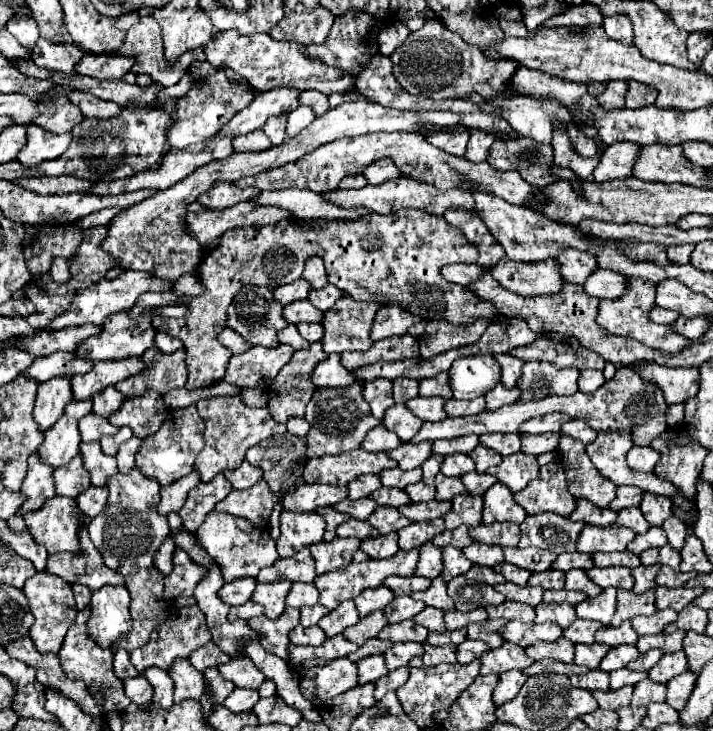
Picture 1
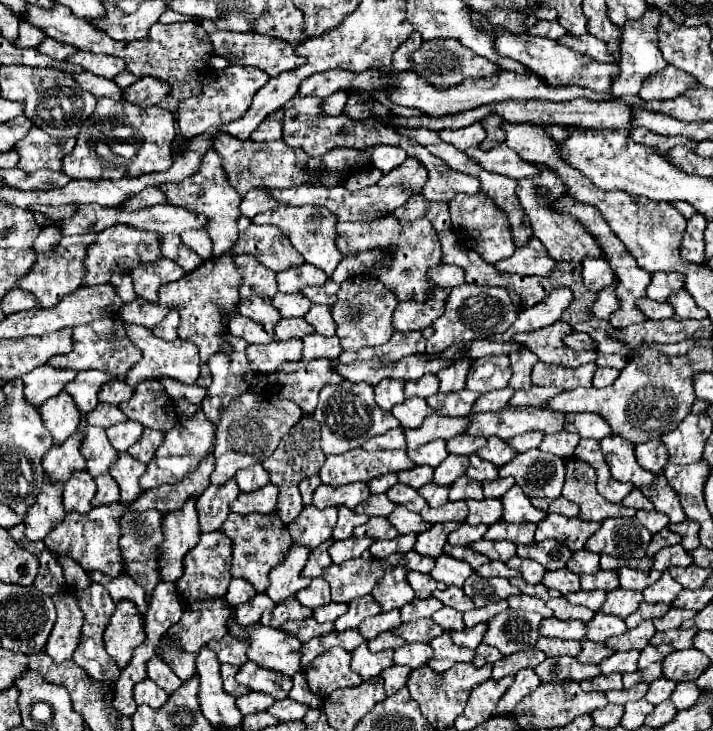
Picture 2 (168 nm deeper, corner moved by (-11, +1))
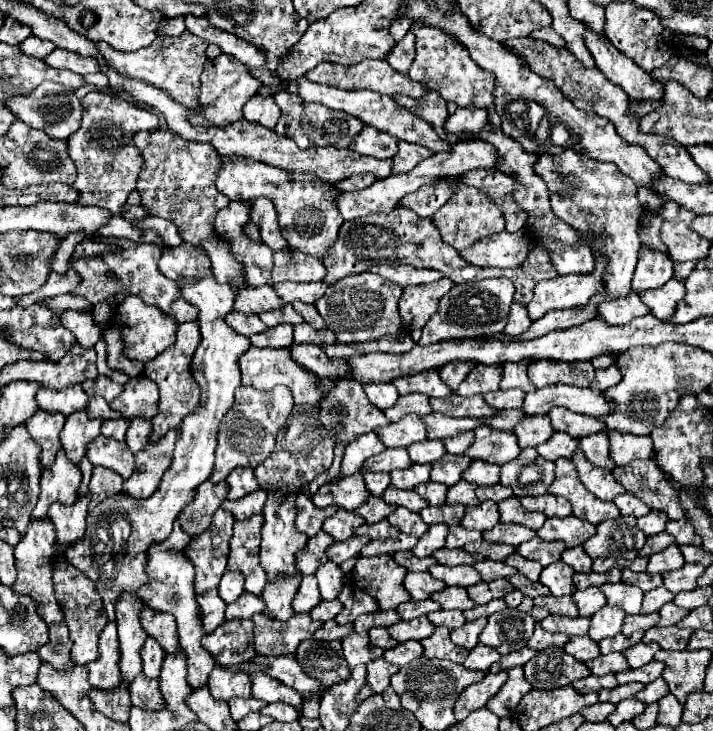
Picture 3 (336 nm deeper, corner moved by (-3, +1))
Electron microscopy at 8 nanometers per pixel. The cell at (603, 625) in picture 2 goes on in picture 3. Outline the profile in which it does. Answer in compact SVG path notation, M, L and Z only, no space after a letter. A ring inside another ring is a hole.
M604 606L600 608L594 616L592 616L592 624L590 624L590 638L594 642L600 642L602 638L610 638L610 636L616 636L624 624L624 610L620 608L614 608L614 606Z

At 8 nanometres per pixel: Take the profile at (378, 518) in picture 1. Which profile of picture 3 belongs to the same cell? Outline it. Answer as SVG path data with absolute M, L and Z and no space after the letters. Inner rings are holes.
M396 508L396 510L388 516L388 522L390 522L392 526L398 526L398 528L400 528L402 532L406 532L406 534L412 534L412 536L422 536L422 534L428 530L428 526L424 526L420 514L414 514L414 512L406 510L406 508Z

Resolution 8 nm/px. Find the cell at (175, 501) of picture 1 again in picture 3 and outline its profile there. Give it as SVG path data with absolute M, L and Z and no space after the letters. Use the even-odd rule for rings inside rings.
M176 520L172 534L164 542L154 544L148 550L146 572L150 576L150 584L140 588L138 594L142 602L146 602L148 606L154 606L156 610L162 610L162 612L170 612L176 618L178 640L180 640L180 646L184 646L184 652L188 656L188 682L192 688L198 688L208 682L208 674L216 664L214 664L214 658L200 644L200 638L204 636L204 628L200 626L200 606L196 606L196 592L192 590L192 582L194 582L192 562L188 562L184 554L188 542L190 542L190 536L180 528Z

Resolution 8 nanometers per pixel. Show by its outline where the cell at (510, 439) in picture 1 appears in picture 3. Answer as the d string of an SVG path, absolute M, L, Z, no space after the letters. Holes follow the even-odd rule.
M548 414L524 416L524 422L520 422L520 426L516 426L514 434L518 436L518 444L522 448L526 448L526 446L538 446L538 444L546 442L554 434L554 428L550 424Z

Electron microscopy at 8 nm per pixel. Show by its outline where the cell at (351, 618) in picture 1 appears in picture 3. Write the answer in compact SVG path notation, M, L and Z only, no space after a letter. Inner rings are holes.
M344 586L344 590L338 594L338 600L344 604L342 612L334 618L338 624L348 624L354 622L360 614L364 612L374 612L378 610L378 602L364 594L364 590L358 590L356 586Z

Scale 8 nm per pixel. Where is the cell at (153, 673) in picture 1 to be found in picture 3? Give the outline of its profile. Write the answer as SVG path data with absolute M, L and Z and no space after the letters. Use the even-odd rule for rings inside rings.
M146 638L142 646L142 660L144 660L144 674L148 678L158 678L160 676L160 666L164 660L164 650L160 650L160 644L154 638Z

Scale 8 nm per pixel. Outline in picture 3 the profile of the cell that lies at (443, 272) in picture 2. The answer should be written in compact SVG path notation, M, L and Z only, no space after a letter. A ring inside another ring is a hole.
M370 266L368 272L380 274L384 280L396 282L398 286L416 286L416 284L430 284L434 280L440 280L442 274L438 274L436 270L428 270L428 268L416 268L416 266Z

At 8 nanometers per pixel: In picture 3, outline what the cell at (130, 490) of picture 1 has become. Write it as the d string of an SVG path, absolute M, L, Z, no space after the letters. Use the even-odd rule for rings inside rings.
M100 436L96 442L88 444L88 460L94 466L104 466L118 472L122 478L128 478L134 470L134 454L128 450L126 442L106 436Z

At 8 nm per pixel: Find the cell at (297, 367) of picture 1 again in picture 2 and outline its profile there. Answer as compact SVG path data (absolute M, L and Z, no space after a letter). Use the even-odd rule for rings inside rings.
M314 332L314 334L306 336L302 342L304 342L304 356L302 356L304 362L312 362L312 360L318 360L324 356L340 356L340 352L342 352L336 336L328 338L328 336Z

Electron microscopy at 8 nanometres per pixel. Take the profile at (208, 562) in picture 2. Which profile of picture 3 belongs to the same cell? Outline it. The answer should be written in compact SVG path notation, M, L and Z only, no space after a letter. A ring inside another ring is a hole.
M218 510L212 518L212 532L206 530L194 536L186 548L186 556L192 560L196 568L196 594L204 590L212 590L218 586L228 560L228 542L232 538L232 512Z

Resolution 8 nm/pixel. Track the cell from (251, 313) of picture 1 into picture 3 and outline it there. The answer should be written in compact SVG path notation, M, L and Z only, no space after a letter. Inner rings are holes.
M162 128L138 132L134 144L144 158L136 188L140 192L142 206L148 210L148 214L170 220L178 226L182 240L204 248L212 260L214 276L218 282L228 284L230 280L242 276L242 266L230 256L228 244L214 234L212 226L216 212L230 204L230 200L216 190L216 174L222 166L218 152L208 144L182 140L178 134L172 134L170 130Z

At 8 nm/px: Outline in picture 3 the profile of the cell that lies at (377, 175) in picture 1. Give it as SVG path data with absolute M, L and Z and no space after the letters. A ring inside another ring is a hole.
M364 126L364 130L352 140L350 150L358 152L360 156L374 156L374 158L392 158L398 150L398 140L382 130L372 130L372 126Z

